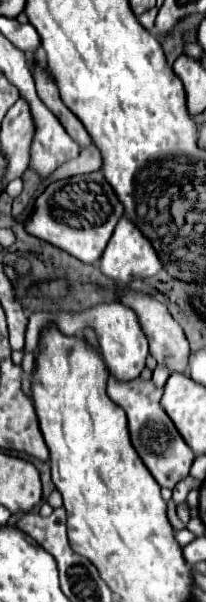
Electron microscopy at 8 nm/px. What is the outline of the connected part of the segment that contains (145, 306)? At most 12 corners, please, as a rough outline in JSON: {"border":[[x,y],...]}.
{"border":[[126,291],[150,355],[184,373],[190,347],[180,325],[156,299]]}

